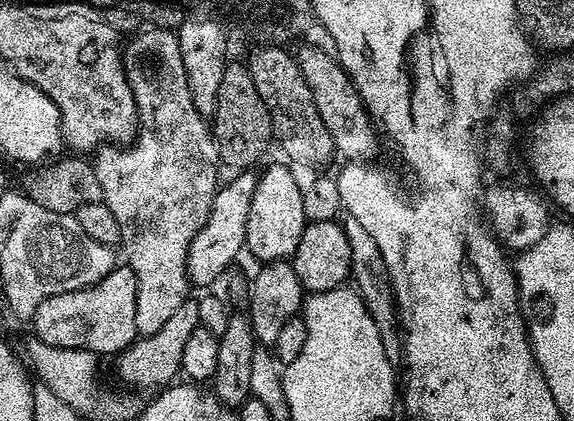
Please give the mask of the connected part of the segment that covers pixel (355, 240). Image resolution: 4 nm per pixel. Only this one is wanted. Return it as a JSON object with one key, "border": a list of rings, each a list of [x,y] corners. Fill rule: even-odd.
{"border":[[[348,213],[342,215],[341,225],[348,246],[351,248],[349,271],[352,285],[364,303],[365,309],[372,316],[374,331],[381,344],[382,355],[393,365],[400,365],[404,359],[404,341],[400,330],[400,316],[397,314],[393,288],[390,286],[389,275],[386,272],[382,254],[379,252],[379,246],[376,246],[371,234],[367,233],[367,230]]]}

